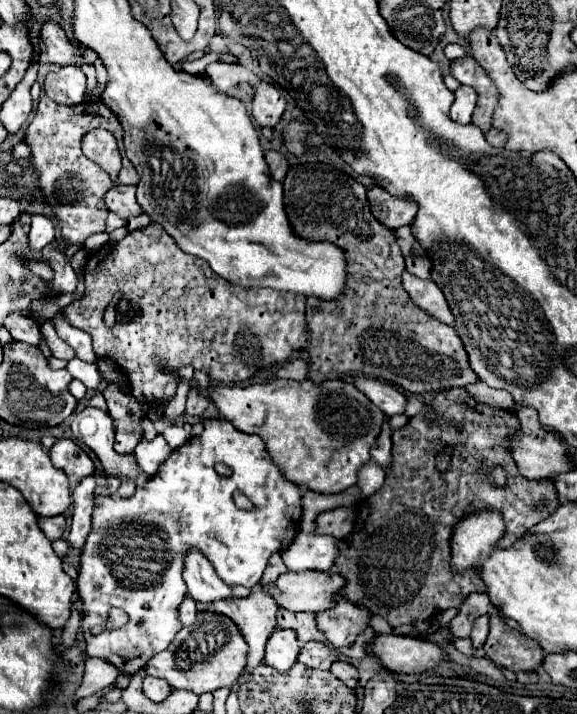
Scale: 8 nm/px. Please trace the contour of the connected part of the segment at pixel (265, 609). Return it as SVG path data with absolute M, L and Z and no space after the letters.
M253 589L249 597L229 597L219 599L207 605L211 611L229 615L245 635L249 643L249 659L247 659L247 671L257 667L263 661L265 645L275 629L275 611L277 603L275 599L263 591Z

